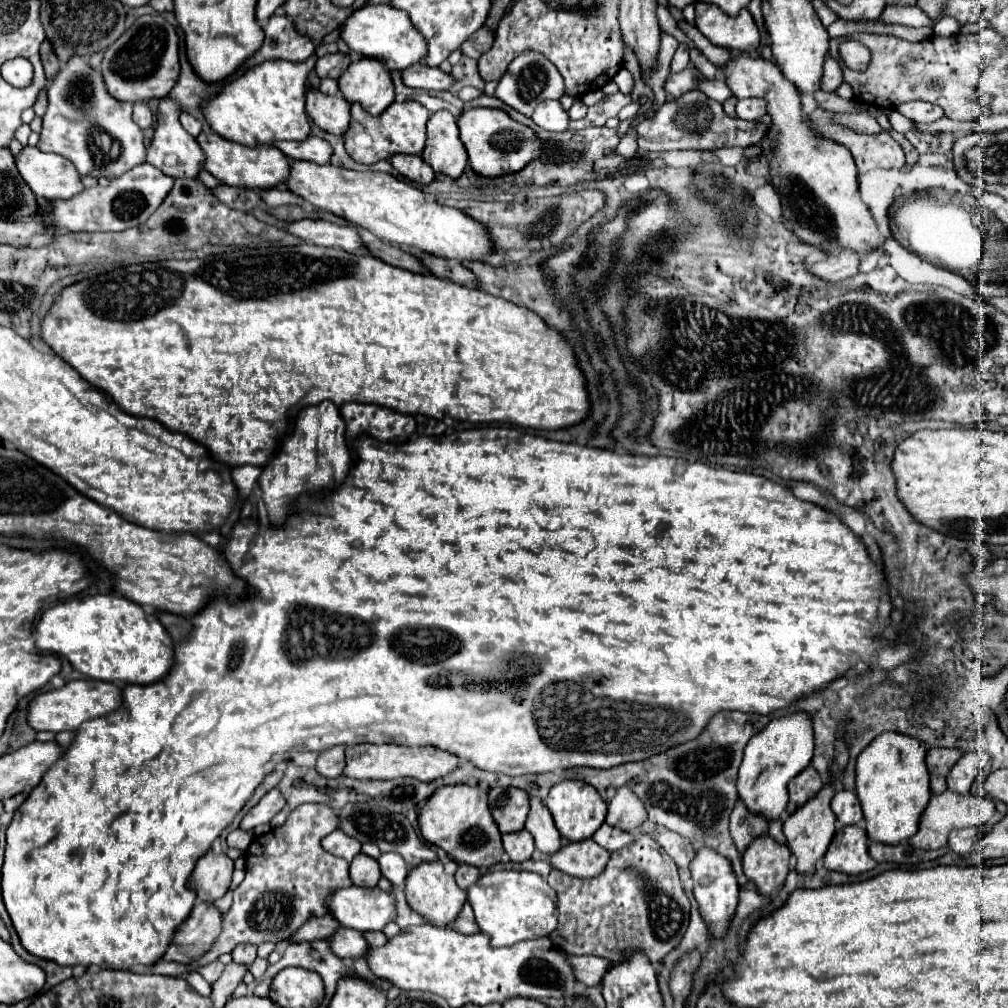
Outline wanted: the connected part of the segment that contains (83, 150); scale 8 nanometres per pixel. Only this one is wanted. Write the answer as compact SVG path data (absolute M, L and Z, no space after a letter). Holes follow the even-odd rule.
M70 56L70 60L52 78L50 88L46 88L46 96L48 96L48 110L42 116L42 132L40 132L40 142L38 142L38 148L42 152L52 152L52 154L60 154L60 156L68 158L80 174L90 174L94 178L106 176L108 180L122 176L124 172L132 170L134 166L146 162L144 136L142 136L142 130L132 120L132 104L120 102L114 96L110 96L106 90L106 84L104 84L102 70L90 68L86 58ZM96 132L110 136L114 140L114 144L94 144Z

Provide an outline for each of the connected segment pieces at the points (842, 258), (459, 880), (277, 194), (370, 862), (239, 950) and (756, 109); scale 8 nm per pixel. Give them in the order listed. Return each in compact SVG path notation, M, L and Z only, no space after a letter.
M840 252L836 256L826 256L824 260L812 264L808 268L808 272L826 282L840 282L858 272L858 262L860 262L860 258L854 256L852 252L844 252L844 254Z
M458 864L458 870L456 870L456 884L466 890L470 884L474 884L474 880L478 880L482 872L476 868L476 866L470 866L470 864Z
M278 186L278 188L266 188L266 190L258 190L256 192L260 196L260 200L264 202L264 206L272 208L272 206L282 206L282 204L302 204L300 196L290 194L286 188Z
M358 854L350 864L350 878L356 886L374 888L380 880L380 868L378 862L366 854Z
M238 944L232 952L232 958L240 964L252 964L256 958L256 946L254 944Z
M746 98L736 102L736 114L742 120L758 120L766 114L766 104L762 98Z

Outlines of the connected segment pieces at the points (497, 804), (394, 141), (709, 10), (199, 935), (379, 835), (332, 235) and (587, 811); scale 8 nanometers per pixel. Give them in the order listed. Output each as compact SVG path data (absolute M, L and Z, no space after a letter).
M492 788L490 790L490 812L502 834L518 832L524 828L530 796L520 788Z
M412 100L390 104L380 116L370 116L366 110L352 106L350 132L346 132L346 152L360 164L376 164L394 154L420 154L426 142L426 123L430 112Z
M696 4L696 28L720 48L732 52L752 52L760 44L760 32L752 14L744 8L738 16L728 16L714 4Z
M196 900L190 916L178 926L172 942L168 944L162 960L186 964L186 960L194 960L198 952L206 952L210 944L218 938L222 926L222 914L214 904L206 904Z
M350 802L340 810L338 820L340 820L340 828L348 836L352 836L360 842L372 842L380 848L380 852L398 852L398 854L402 854L402 858L406 860L408 866L416 866L424 860L426 862L438 860L438 856L424 842L420 842L412 824L402 814L394 814L374 802L354 802L354 804Z
M300 220L286 224L284 230L304 240L306 244L332 246L332 248L342 248L346 252L362 250L362 236L354 226L338 226L326 220Z
M580 780L558 782L550 790L550 794L544 802L546 802L546 806L548 806L548 810L554 818L554 824L558 828L558 832L572 842L592 838L592 834L600 828L600 824L606 818L606 802L600 798L600 794L596 792L594 786L590 786L586 782L580 782Z

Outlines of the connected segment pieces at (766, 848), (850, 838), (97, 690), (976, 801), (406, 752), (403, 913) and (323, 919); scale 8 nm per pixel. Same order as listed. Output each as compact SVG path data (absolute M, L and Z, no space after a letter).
M762 834L750 842L742 854L744 874L752 880L760 894L770 894L782 888L790 872L790 848L776 842L770 834Z
M838 826L824 854L824 866L846 874L862 874L872 870L876 860L868 854L866 830L860 826Z
M70 680L68 684L64 684L62 688L38 694L30 706L28 706L28 716L26 722L30 728L38 730L48 730L48 732L62 732L62 730L76 730L82 722L98 718L98 716L106 716L110 714L114 708L118 708L122 700L122 690L112 684L112 682L102 682L102 680Z
M944 790L942 794L934 794L930 798L930 804L928 804L928 808L924 810L924 814L920 818L920 828L910 838L910 844L914 848L922 848L922 850L938 850L938 848L946 846L948 834L954 828L986 824L992 818L992 814L994 814L994 802L990 798L974 796L974 794L956 794L956 792Z
M356 744L346 748L346 766L344 776L356 778L356 780L390 780L390 778L416 778L420 782L432 782L436 778L442 778L450 774L458 766L458 758L454 754L422 746L422 748L410 748L410 746L396 746L396 744Z
M394 886L391 892L393 892L396 897L396 924L398 924L402 930L408 928L408 926L422 925L427 922L421 915L408 906L404 892Z
M320 916L320 918L310 918L306 924L302 924L286 942L288 944L292 944L292 942L304 942L304 940L320 940L320 938L328 938L330 936L330 932L336 932L336 928L338 928L340 924L334 920L334 918L330 918L330 916Z

